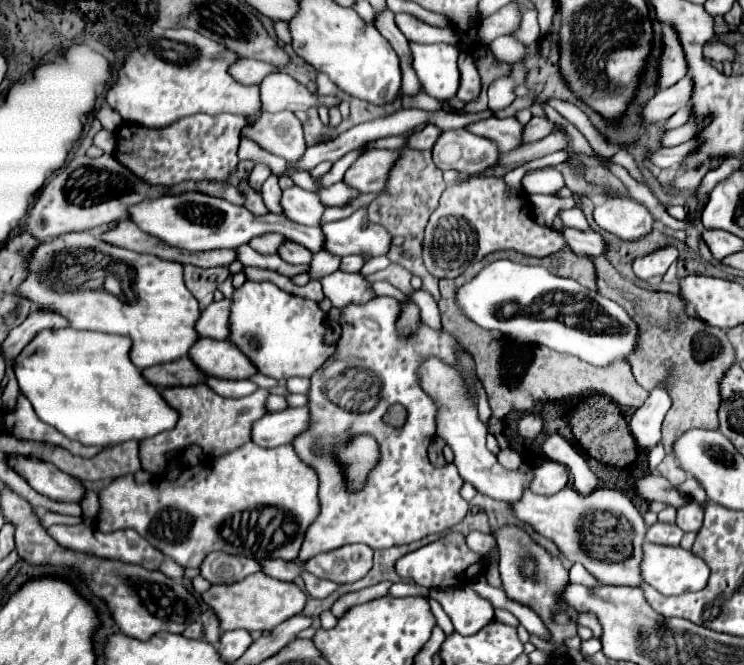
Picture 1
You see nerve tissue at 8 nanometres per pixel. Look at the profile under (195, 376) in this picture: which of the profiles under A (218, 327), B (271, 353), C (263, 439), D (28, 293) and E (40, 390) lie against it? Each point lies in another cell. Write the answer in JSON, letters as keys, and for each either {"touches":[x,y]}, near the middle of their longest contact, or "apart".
{"A":"apart","B":"apart","C":"apart","D":{"touches":[163,363]},"E":{"touches":[148,381]}}

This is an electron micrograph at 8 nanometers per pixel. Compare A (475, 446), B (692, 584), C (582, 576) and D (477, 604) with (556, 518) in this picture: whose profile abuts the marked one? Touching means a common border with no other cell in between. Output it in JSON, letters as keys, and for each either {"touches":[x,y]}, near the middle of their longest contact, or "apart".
{"A":{"touches":[520,495]},"B":{"touches":[640,561]},"C":{"touches":[588,571]},"D":"apart"}

